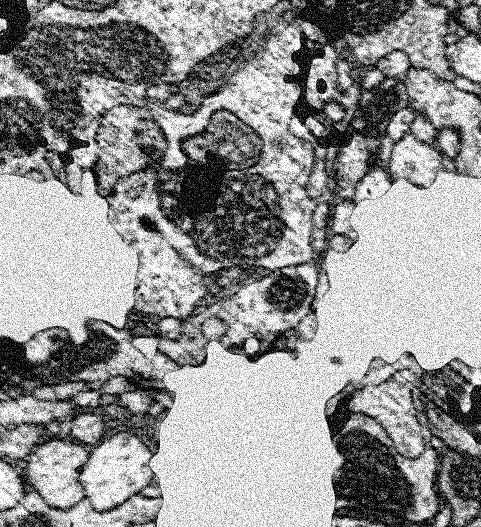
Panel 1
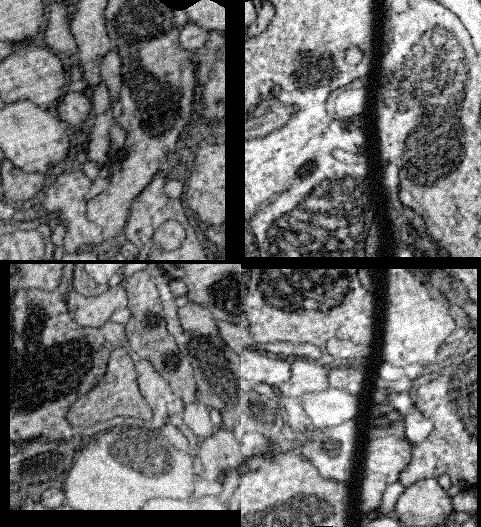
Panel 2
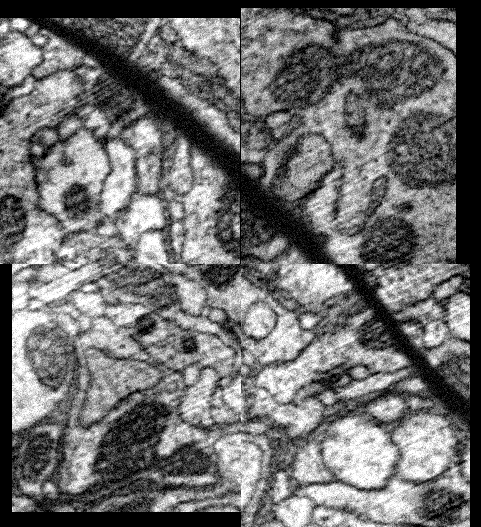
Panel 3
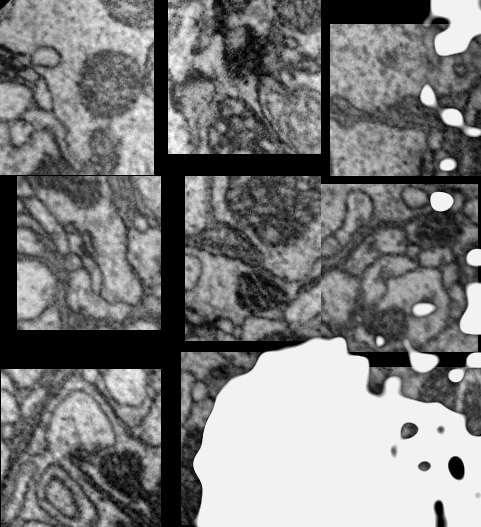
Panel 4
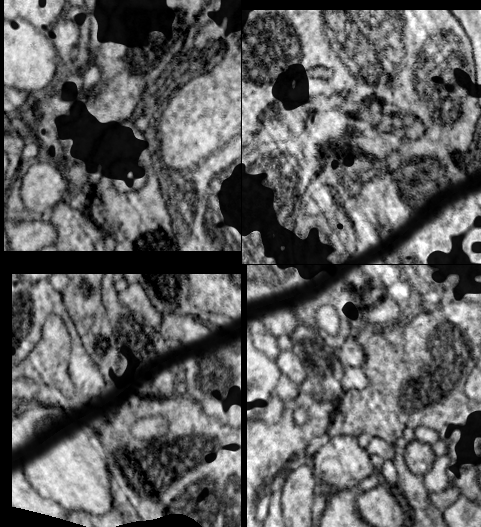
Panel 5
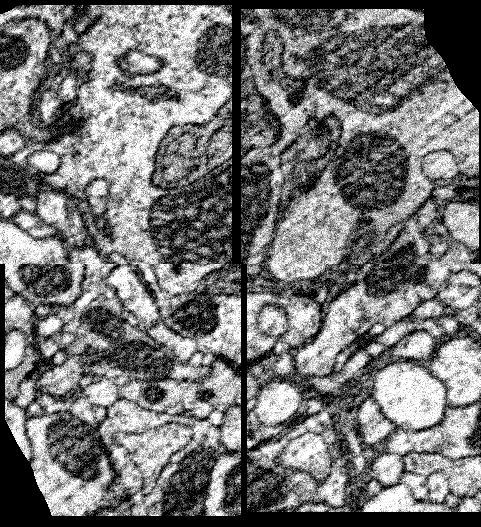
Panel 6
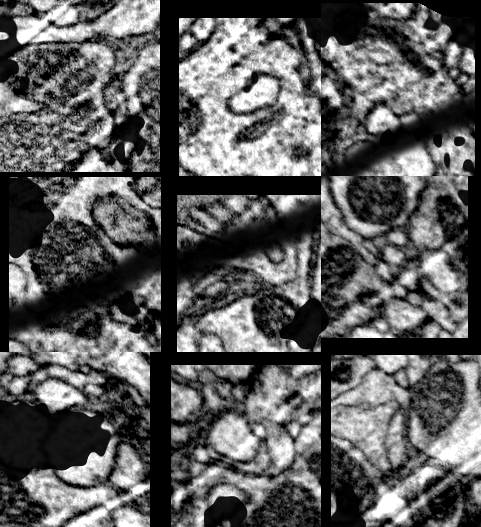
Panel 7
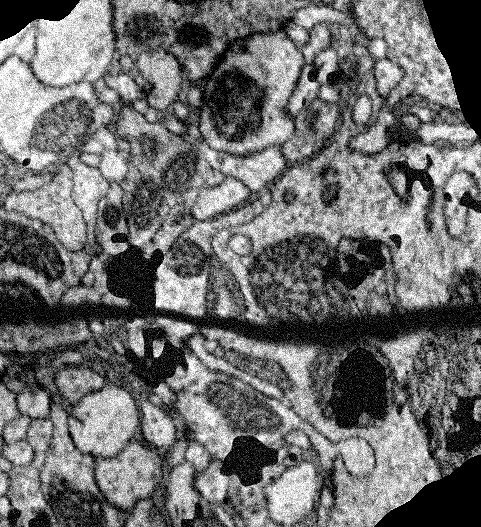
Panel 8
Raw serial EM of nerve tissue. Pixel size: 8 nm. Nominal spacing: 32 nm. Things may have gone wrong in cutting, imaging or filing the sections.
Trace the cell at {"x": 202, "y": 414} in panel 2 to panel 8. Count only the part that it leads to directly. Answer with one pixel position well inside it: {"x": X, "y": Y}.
{"x": 113, "y": 166}

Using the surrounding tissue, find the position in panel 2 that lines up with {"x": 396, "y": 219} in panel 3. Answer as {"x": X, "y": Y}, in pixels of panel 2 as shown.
{"x": 341, "y": 62}

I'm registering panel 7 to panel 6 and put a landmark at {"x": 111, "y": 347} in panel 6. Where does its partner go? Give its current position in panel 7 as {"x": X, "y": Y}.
{"x": 342, "y": 291}

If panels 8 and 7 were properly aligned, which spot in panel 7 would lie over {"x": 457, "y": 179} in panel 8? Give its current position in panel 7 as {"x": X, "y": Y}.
{"x": 274, "y": 88}

